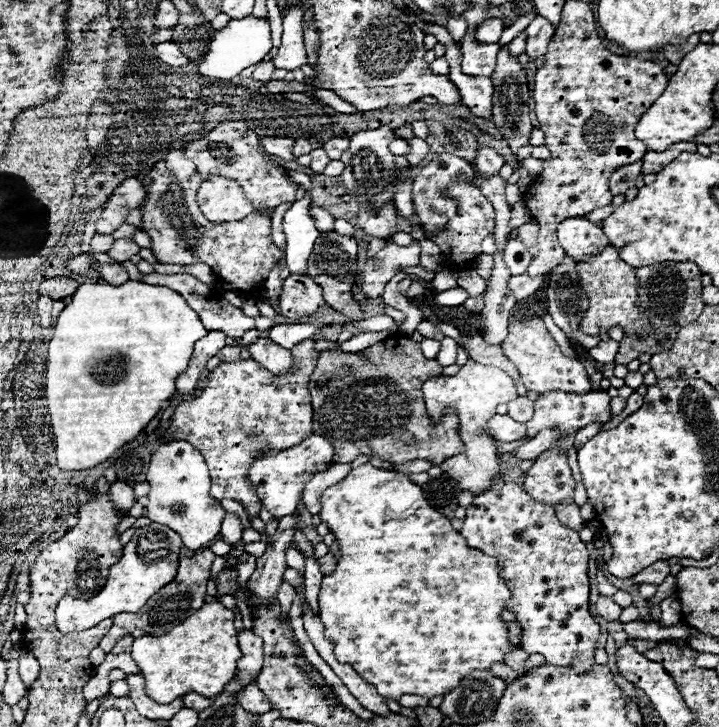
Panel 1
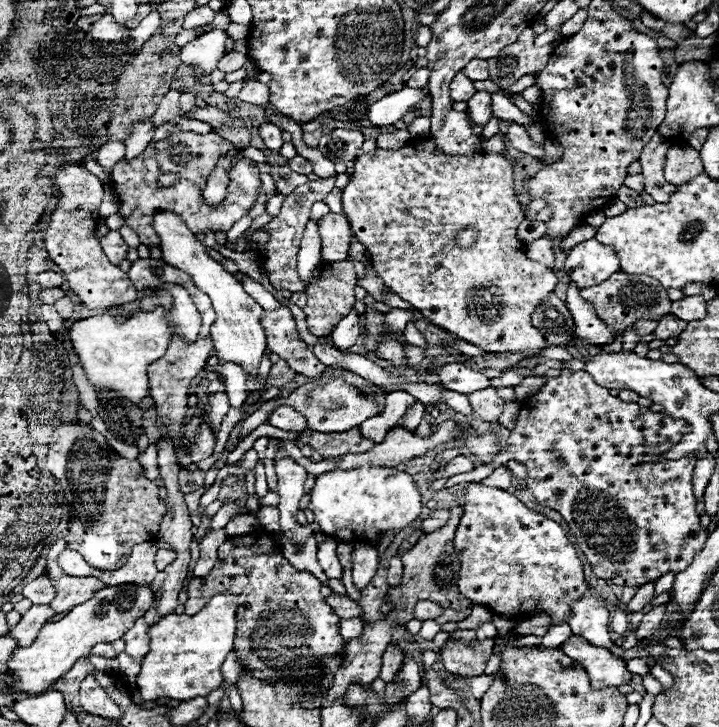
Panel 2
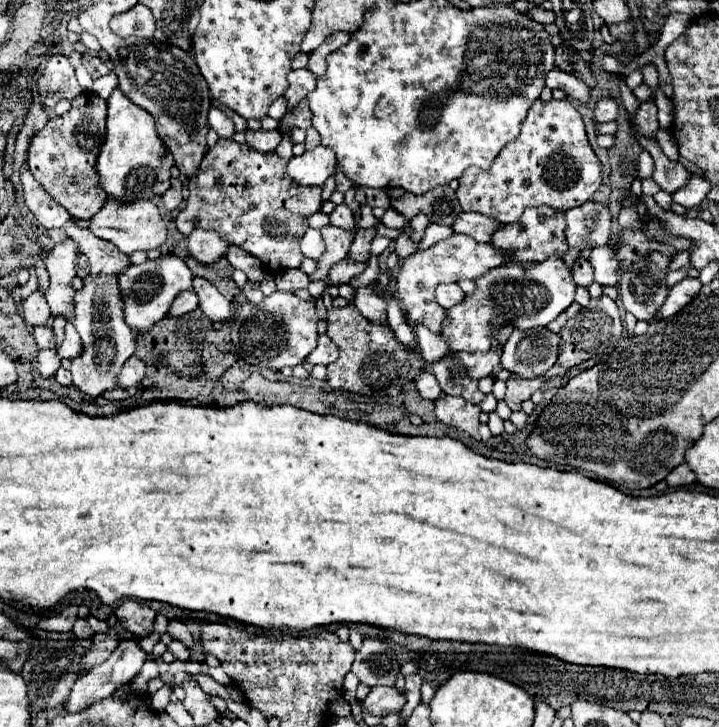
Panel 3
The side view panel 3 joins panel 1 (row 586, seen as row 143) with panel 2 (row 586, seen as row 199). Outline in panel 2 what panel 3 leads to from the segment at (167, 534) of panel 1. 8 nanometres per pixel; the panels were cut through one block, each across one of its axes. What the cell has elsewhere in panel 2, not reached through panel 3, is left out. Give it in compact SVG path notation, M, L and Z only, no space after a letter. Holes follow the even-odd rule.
M126 584L126 586L106 586L98 590L84 604L74 606L62 620L42 626L38 638L28 648L16 648L10 664L10 682L14 690L28 694L46 692L54 680L62 678L80 656L90 654L92 646L98 642L120 640L122 634L134 626L134 622L144 616L148 608L156 602L156 592L150 586Z

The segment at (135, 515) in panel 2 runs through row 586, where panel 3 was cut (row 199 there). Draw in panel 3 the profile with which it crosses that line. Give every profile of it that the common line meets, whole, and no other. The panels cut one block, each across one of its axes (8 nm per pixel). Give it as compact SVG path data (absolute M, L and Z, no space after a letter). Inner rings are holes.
M86 92L72 102L72 110L64 116L50 118L48 124L34 134L28 148L28 166L32 176L44 190L64 206L74 218L90 220L106 202L90 182L94 180L94 158L102 148L106 134L106 100L94 92ZM78 178L78 182L74 182Z

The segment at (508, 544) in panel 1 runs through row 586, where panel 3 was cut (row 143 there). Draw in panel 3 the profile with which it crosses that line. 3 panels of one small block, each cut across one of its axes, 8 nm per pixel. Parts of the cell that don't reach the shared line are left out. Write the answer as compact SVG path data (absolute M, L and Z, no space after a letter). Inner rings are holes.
M536 100L528 110L524 128L490 170L470 168L460 178L458 200L464 212L478 212L502 224L516 222L528 206L554 206L570 210L588 202L602 184L602 166L586 138L584 122L570 100Z

